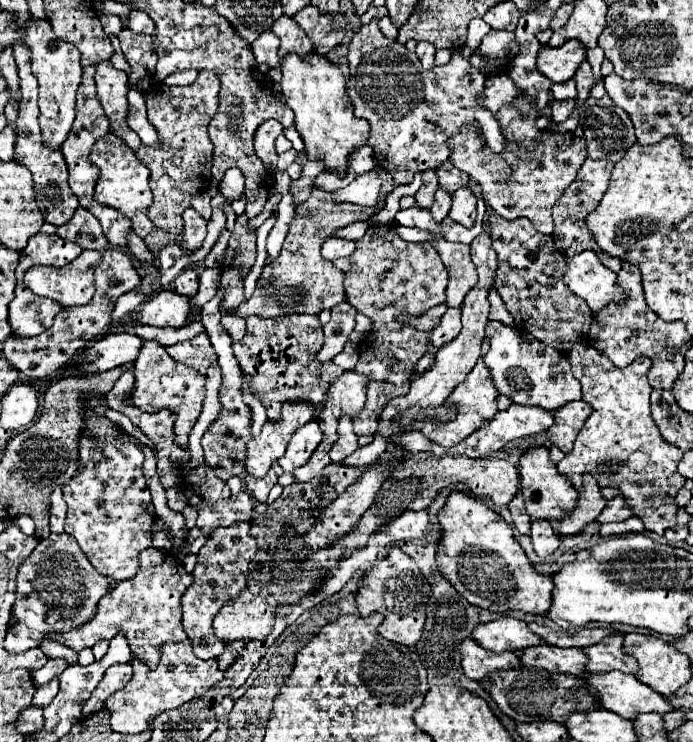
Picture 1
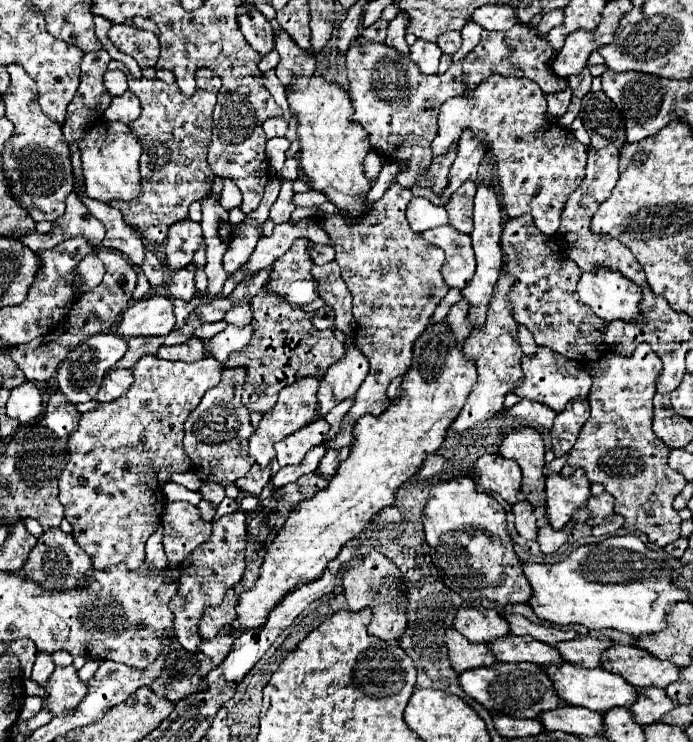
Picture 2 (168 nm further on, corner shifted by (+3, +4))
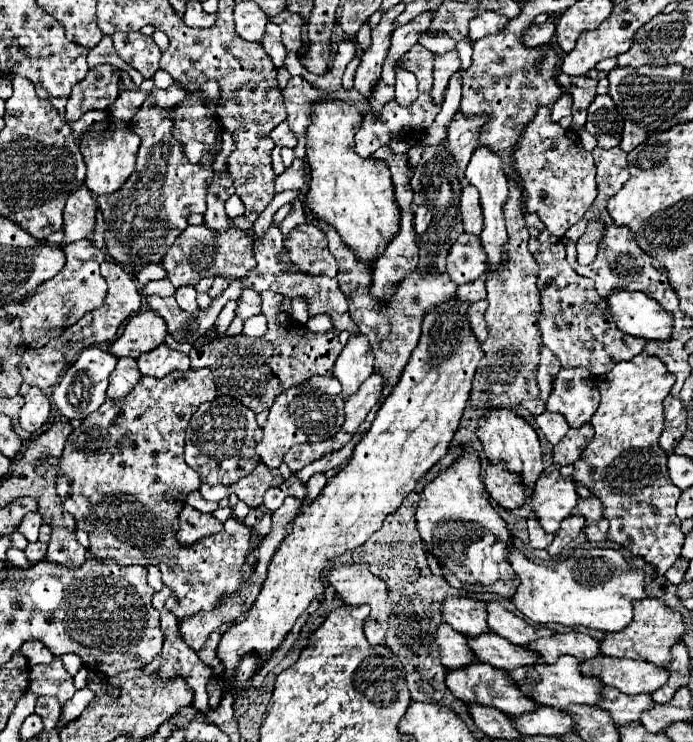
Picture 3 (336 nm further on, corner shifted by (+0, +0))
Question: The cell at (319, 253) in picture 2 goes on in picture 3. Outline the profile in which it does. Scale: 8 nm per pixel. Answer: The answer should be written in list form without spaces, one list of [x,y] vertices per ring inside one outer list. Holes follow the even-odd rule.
[[[313,222],[293,228],[293,232],[283,236],[283,246],[291,268],[311,276],[337,276],[339,268],[327,248],[327,236]]]

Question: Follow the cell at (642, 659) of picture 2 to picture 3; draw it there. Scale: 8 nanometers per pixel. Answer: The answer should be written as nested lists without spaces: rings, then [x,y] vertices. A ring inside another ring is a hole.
[[[595,656],[591,660],[585,660],[581,662],[579,672],[583,676],[599,678],[607,686],[615,686],[623,694],[651,694],[669,678],[669,672],[665,668],[651,662],[611,656]]]

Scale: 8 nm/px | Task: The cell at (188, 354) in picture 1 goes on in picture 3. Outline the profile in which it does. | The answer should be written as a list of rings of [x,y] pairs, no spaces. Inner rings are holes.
[[[161,344],[153,352],[141,356],[141,360],[137,360],[137,366],[143,376],[165,378],[173,370],[181,370],[181,372],[189,370],[189,356]]]

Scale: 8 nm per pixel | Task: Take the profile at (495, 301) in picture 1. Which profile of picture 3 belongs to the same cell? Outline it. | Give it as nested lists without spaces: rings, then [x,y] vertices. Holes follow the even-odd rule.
[[[545,346],[541,348],[541,364],[537,368],[537,384],[541,388],[541,400],[547,402],[551,388],[553,388],[553,378],[561,370],[561,362],[557,360],[555,354],[551,354]]]

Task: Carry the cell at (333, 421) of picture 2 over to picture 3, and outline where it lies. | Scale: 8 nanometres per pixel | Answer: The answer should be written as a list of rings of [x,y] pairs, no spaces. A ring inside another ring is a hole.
[[[373,372],[363,384],[361,388],[345,402],[345,432],[355,434],[359,424],[367,418],[367,414],[371,412],[371,408],[381,400],[383,388],[387,386],[387,380],[379,374]]]

